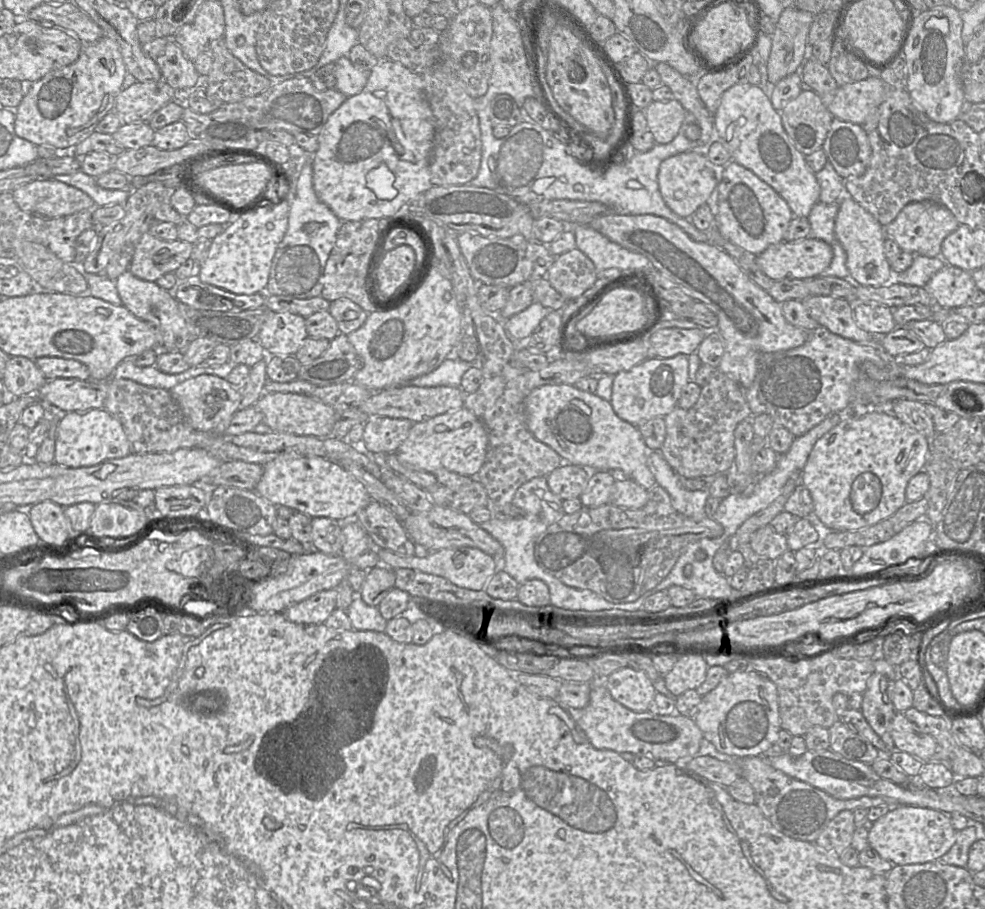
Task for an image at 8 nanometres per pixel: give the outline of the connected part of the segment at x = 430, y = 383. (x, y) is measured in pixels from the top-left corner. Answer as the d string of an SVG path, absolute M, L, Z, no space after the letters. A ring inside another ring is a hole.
M450 356L434 371L415 378L405 385L419 387L460 387L464 373L473 365L473 363L461 360L456 356Z

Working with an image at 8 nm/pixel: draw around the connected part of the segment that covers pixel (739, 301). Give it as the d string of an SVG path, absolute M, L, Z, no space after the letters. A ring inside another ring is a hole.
M609 213L594 218L588 225L610 241L647 257L654 268L717 315L717 332L724 347L717 369L737 381L743 389L753 383L762 354L794 349L805 343L809 331L788 323L782 313L782 303L756 285L731 256L707 242L694 241L669 220L652 214Z

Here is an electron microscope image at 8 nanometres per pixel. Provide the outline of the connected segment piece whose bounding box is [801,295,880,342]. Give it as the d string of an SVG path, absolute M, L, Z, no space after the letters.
M811 295L801 301L810 317L830 332L855 342L879 340L880 336L873 336L856 325L852 314L853 305L844 298Z

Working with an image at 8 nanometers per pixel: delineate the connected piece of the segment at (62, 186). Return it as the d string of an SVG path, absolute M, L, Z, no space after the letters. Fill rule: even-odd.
M39 178L21 185L12 196L21 210L45 218L67 216L96 206L82 190L53 178Z

